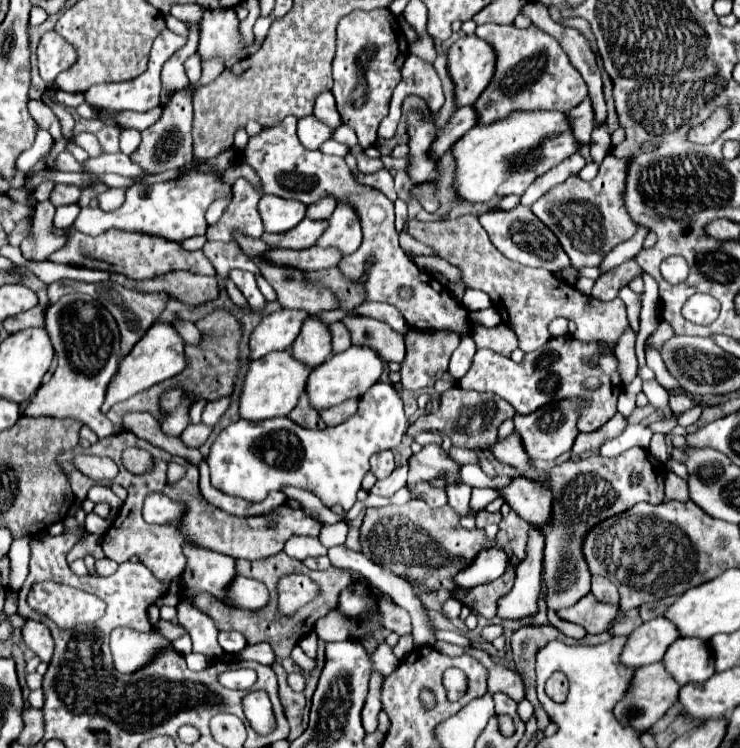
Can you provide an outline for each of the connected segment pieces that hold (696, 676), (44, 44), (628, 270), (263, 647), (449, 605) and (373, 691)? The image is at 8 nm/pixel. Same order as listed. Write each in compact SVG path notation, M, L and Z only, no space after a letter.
M677 638L663 656L665 670L679 682L705 682L715 674L713 658L707 642L699 638Z
M47 32L37 46L37 66L47 88L53 88L55 76L75 62L75 50L55 32Z
M629 260L613 270L609 270L607 274L603 274L595 286L593 286L593 296L599 298L599 300L613 300L617 296L617 290L625 284L629 284L631 278L635 276L641 276L641 268L635 260Z
M261 642L255 646L245 646L241 652L233 654L233 656L239 660L255 660L259 664L273 664L273 660L275 660L275 654L267 642Z
M451 598L451 600L447 600L442 607L443 616L449 618L449 620L453 620L453 618L459 616L461 608L463 608L463 606L459 604L459 600L453 600L453 598Z
M373 674L371 682L369 682L369 696L367 696L367 702L365 702L363 712L361 712L365 732L375 732L377 730L377 714L381 712L381 700L379 700L381 680L383 680L381 674Z

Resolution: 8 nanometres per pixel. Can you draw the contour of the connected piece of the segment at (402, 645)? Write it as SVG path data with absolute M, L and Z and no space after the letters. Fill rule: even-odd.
M412 634L400 637L398 643L392 650L398 660L401 660L403 656L407 656L410 653L410 650L411 652L414 650Z

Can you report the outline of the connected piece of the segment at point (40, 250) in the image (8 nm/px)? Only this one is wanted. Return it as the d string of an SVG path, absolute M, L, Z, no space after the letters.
M49 200L39 202L35 206L33 228L29 236L21 242L21 252L29 262L43 262L55 250L61 250L61 246L65 246L65 238L51 234L53 214L55 214L55 206Z

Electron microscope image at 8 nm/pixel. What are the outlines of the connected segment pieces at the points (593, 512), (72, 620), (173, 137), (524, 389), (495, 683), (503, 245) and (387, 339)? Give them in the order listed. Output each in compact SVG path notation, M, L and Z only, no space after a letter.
M513 432L505 440L497 440L491 450L495 458L503 464L515 466L523 476L539 480L553 490L553 522L545 528L545 584L547 594L545 602L551 610L569 608L579 602L583 596L591 592L591 574L587 570L585 558L581 554L581 544L587 530L601 520L625 512L627 508L635 506L637 502L661 504L665 500L663 494L663 464L659 464L649 450L645 448L629 448L613 458L603 458L601 454L593 454L583 460L567 460L561 466L537 472L531 468L531 460L523 450L521 438Z
M57 582L35 584L29 590L27 602L35 612L51 618L61 630L97 622L107 608L107 604L95 594L87 594L83 590L75 590Z
M202 60L202 74L201 78L195 82L195 84L189 84L185 86L183 90L177 90L175 94L169 96L169 102L163 104L163 112L159 116L159 120L145 128L141 132L141 144L139 148L131 154L131 160L141 166L145 172L149 174L161 174L161 172L167 172L167 170L175 170L175 168L181 168L185 164L191 162L193 154L193 138L191 138L191 122L193 122L193 106L191 106L191 98L195 94L195 90L199 86L205 86L209 84L215 76L219 76L223 72L223 64L219 60Z
M571 336L551 338L543 348L525 354L523 362L519 364L511 358L497 356L491 350L477 350L471 370L457 380L457 386L463 390L497 392L515 408L517 414L529 414L543 404L569 398L575 392L583 392L583 356L593 356L599 350L599 344L575 342Z
M451 644L449 656L457 656L457 654L471 654L475 660L479 660L479 662L483 662L483 666L487 666L487 674L489 674L487 686L489 688L499 688L501 692L505 692L515 702L521 702L525 698L525 686L523 686L523 680L521 680L521 676L519 676L517 670L503 668L501 664L497 664L493 660L493 656L489 652L479 650L475 646L457 646L457 644Z
M517 206L513 210L491 210L479 216L479 222L487 230L495 248L513 262L519 262L523 266L533 266L533 268L537 266L547 268L551 272L569 266L569 258L563 252L559 240L551 230L547 230L547 226L543 226L543 222L539 222L539 218L535 218L535 214L531 214L529 206Z
M353 316L353 318L343 318L341 320L349 334L353 344L361 346L373 346L373 350L385 360L401 362L405 356L405 344L403 336L391 330L387 324L373 320L373 318L363 318L363 316Z

